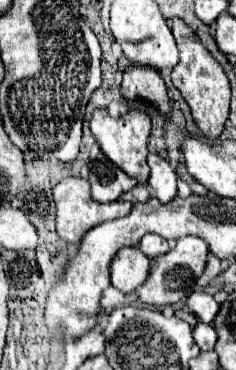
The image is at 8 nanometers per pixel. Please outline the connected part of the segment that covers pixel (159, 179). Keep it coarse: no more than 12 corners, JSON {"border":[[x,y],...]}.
{"border":[[149,155],[149,187],[161,203],[177,195],[177,175],[161,155]]}

